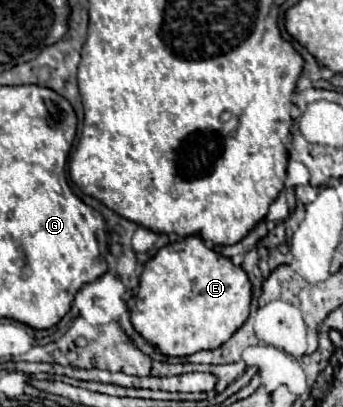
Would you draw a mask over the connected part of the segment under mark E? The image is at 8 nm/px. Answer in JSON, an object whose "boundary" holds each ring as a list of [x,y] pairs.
{"boundary":[[[188,236],[160,248],[144,264],[136,304],[130,308],[130,322],[136,332],[156,348],[156,352],[164,356],[190,356],[200,350],[222,346],[246,322],[250,314],[250,298],[252,286],[246,272],[240,266],[234,266],[228,258],[206,248],[202,238]]]}

